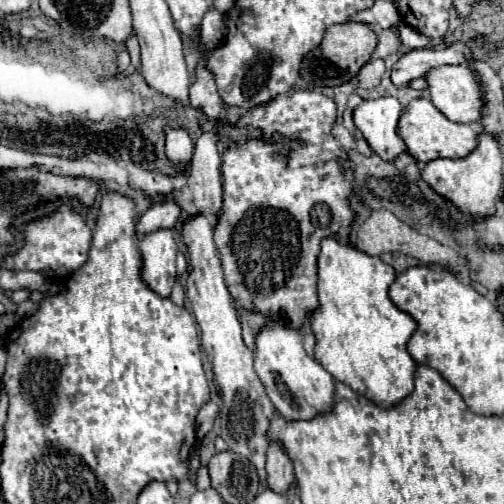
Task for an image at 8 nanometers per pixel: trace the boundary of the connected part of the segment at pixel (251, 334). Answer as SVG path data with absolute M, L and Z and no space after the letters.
M238 311L240 325L242 325L242 335L244 343L248 349L256 349L256 333L260 333L260 325L264 325L264 315L262 313L252 313L252 311Z

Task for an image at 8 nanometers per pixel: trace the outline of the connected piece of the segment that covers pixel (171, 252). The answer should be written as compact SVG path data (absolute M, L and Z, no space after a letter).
M160 229L138 241L142 269L140 277L160 297L170 297L176 283L176 239L170 229Z

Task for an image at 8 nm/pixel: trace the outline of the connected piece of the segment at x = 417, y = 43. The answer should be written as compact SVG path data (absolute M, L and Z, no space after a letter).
M400 23L400 25L398 25L398 33L400 33L402 45L404 45L406 49L424 49L424 47L428 47L428 43L430 43L430 39L428 39L426 35L418 33L416 29L408 27L406 23Z

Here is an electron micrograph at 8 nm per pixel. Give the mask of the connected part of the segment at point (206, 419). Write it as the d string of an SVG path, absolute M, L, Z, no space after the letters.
M218 395L218 397L210 399L210 401L200 409L200 413L198 413L198 417L196 417L198 437L204 437L208 431L212 431L212 425L214 425L214 419L216 419L220 407L222 407L222 399L220 399L220 395Z

